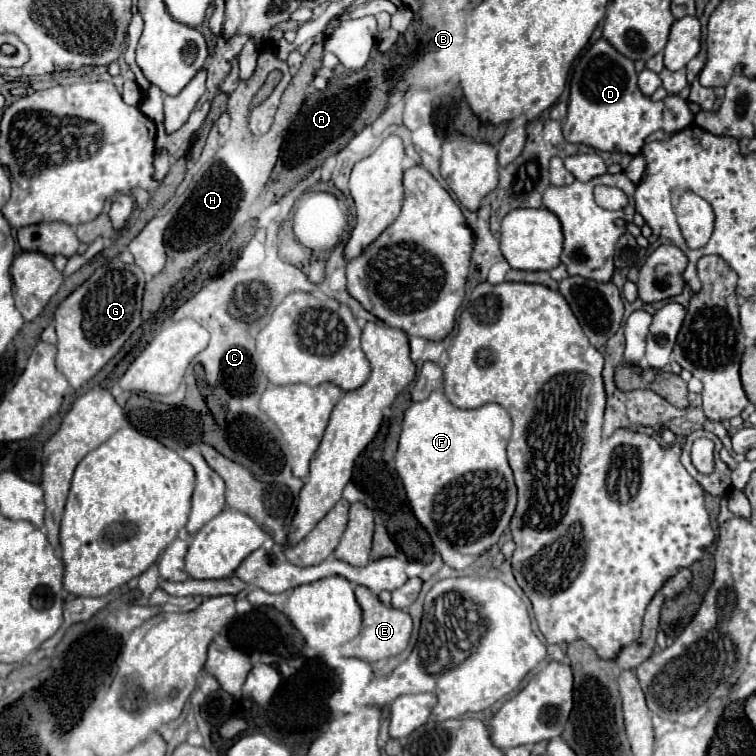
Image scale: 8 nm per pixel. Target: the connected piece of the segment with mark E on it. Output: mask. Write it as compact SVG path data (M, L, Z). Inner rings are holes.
M356 585L354 591L356 591L356 599L364 611L364 623L362 623L360 635L342 647L342 655L358 657L364 661L380 661L380 659L402 653L408 647L408 641L412 635L412 617L402 609L386 607L370 589L364 589L362 585Z

